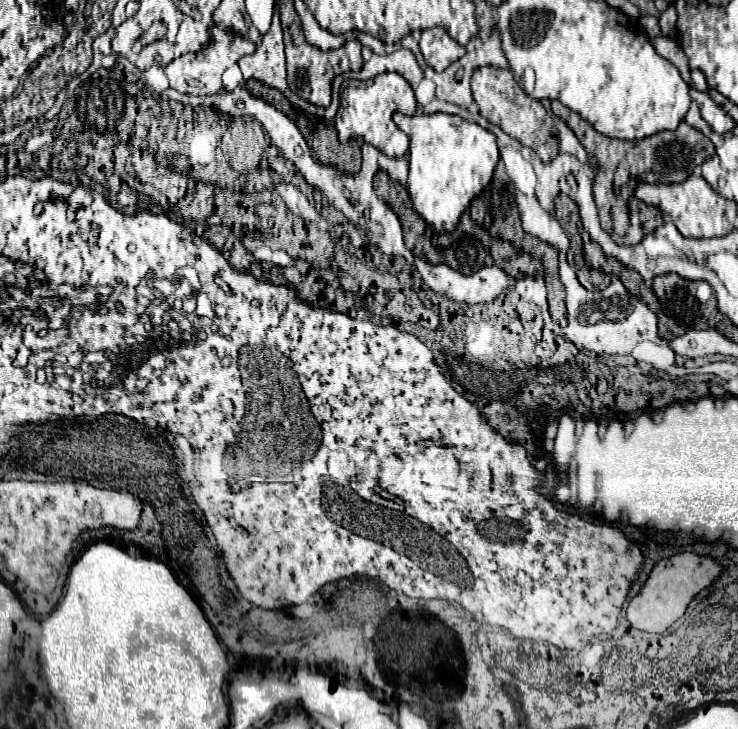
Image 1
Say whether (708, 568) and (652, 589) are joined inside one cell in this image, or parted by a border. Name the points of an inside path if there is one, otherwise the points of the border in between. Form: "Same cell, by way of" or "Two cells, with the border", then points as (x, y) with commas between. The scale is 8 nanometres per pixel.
Same cell, by way of (680, 578)

